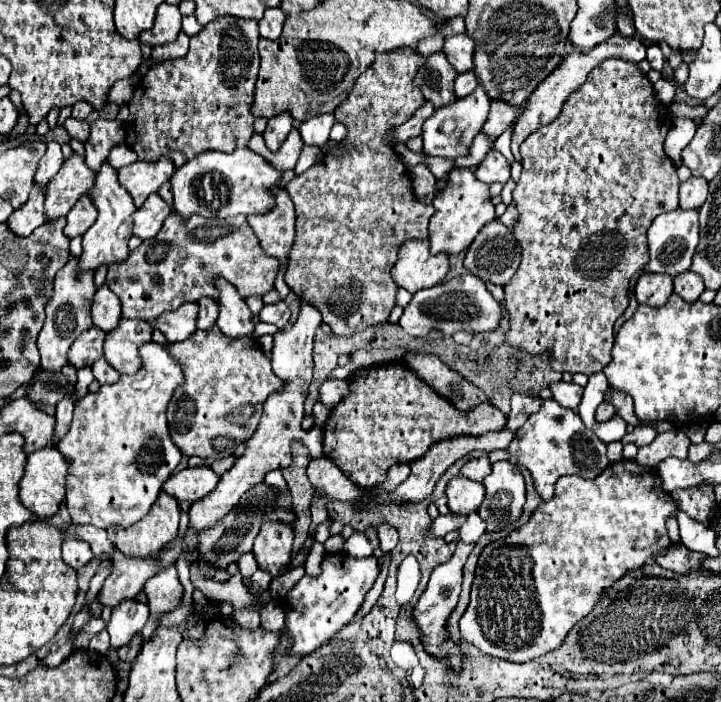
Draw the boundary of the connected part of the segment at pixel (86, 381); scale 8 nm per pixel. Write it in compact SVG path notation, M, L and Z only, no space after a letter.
M83 367L77 371L76 393L74 395L75 407L87 395L88 386L93 380L94 376L90 367Z

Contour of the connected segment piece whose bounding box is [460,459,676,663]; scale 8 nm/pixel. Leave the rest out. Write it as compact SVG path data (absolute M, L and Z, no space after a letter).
M622 459L606 467L596 479L576 475L560 477L554 497L540 503L528 523L510 531L506 539L484 545L472 581L470 605L460 619L462 639L492 657L514 663L526 663L556 649L572 625L592 611L606 587L628 569L642 567L654 553L670 545L664 521L674 515L674 511L676 505L668 501L668 493L662 489L656 469L652 475L636 461Z

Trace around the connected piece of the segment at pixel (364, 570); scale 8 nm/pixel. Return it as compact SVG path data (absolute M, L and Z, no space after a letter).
M326 553L320 563L320 575L304 575L292 591L280 599L284 611L284 629L280 629L280 641L292 641L290 655L310 655L322 645L330 643L336 633L348 625L360 611L366 593L378 577L378 559L374 555L354 559L346 553Z

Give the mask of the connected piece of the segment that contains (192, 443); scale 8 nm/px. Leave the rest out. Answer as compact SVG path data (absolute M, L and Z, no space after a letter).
M218 325L196 331L188 341L174 343L172 353L176 353L176 359L180 361L180 365L184 365L186 381L176 387L166 415L172 441L188 457L198 455L202 459L224 459L232 455L240 443L248 441L252 433L256 433L256 425L262 417L262 405L268 395L286 387L286 381L274 375L270 359L264 355L258 341L250 337L232 339L224 335Z

